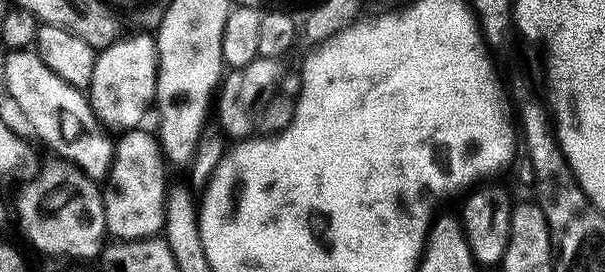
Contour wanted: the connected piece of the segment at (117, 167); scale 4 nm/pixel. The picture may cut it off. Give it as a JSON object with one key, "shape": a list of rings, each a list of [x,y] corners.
{"shape":[[[126,130],[117,137],[114,167],[109,179],[115,188],[105,193],[106,231],[118,242],[145,242],[157,237],[166,222],[167,161],[163,157],[159,141],[150,132]]]}

